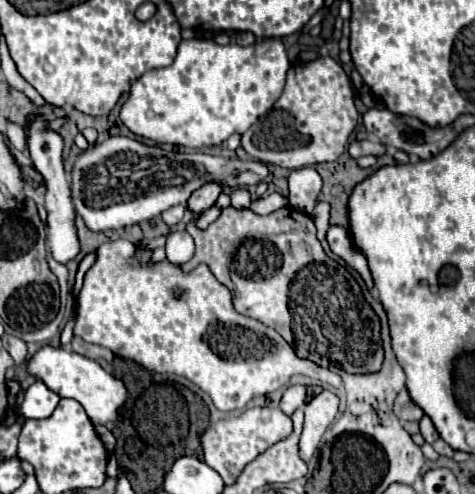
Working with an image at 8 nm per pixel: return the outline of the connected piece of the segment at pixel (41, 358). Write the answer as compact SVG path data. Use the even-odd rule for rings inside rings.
M44 345L30 357L30 361L26 363L26 369L34 379L42 381L48 389L58 393L60 397L78 401L88 413L90 421L96 425L106 425L114 421L118 417L118 411L122 409L122 403L126 401L126 387L120 379L106 373L96 361L86 359L70 349L62 349L62 347L56 349L56 347Z

